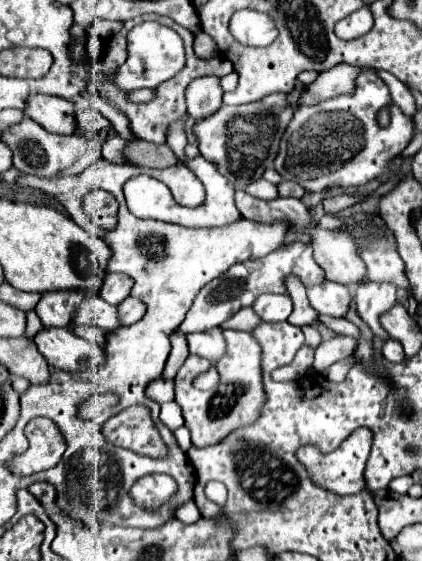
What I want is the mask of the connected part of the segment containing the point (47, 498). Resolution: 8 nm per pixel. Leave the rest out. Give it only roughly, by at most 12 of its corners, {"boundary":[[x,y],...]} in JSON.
{"boundary":[[34,482],[28,492],[38,502],[50,504],[56,500],[56,490],[50,482]]}

